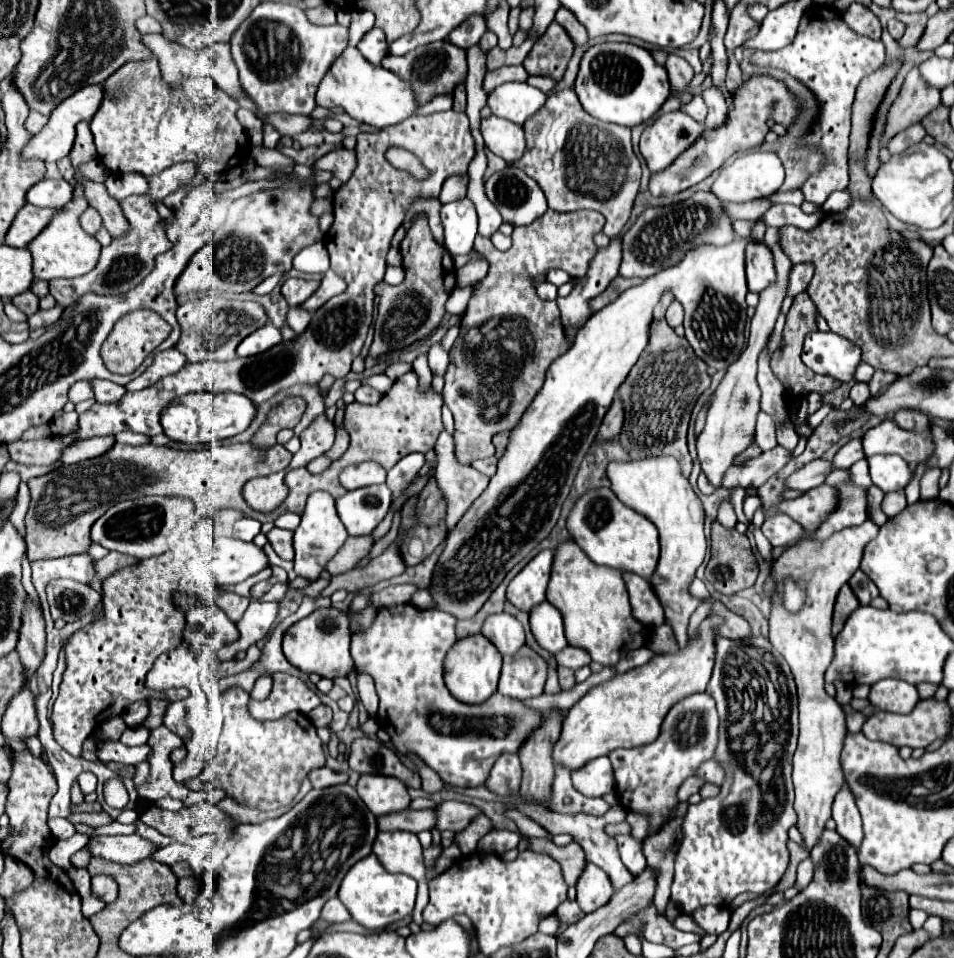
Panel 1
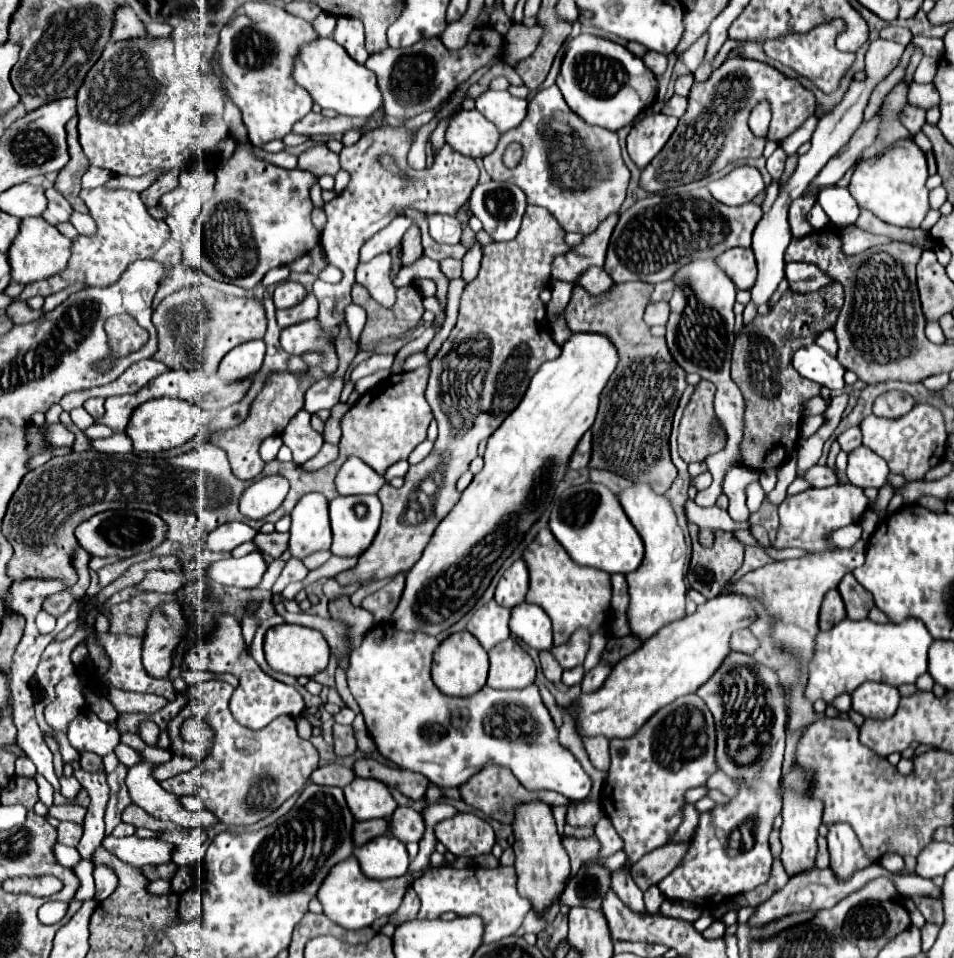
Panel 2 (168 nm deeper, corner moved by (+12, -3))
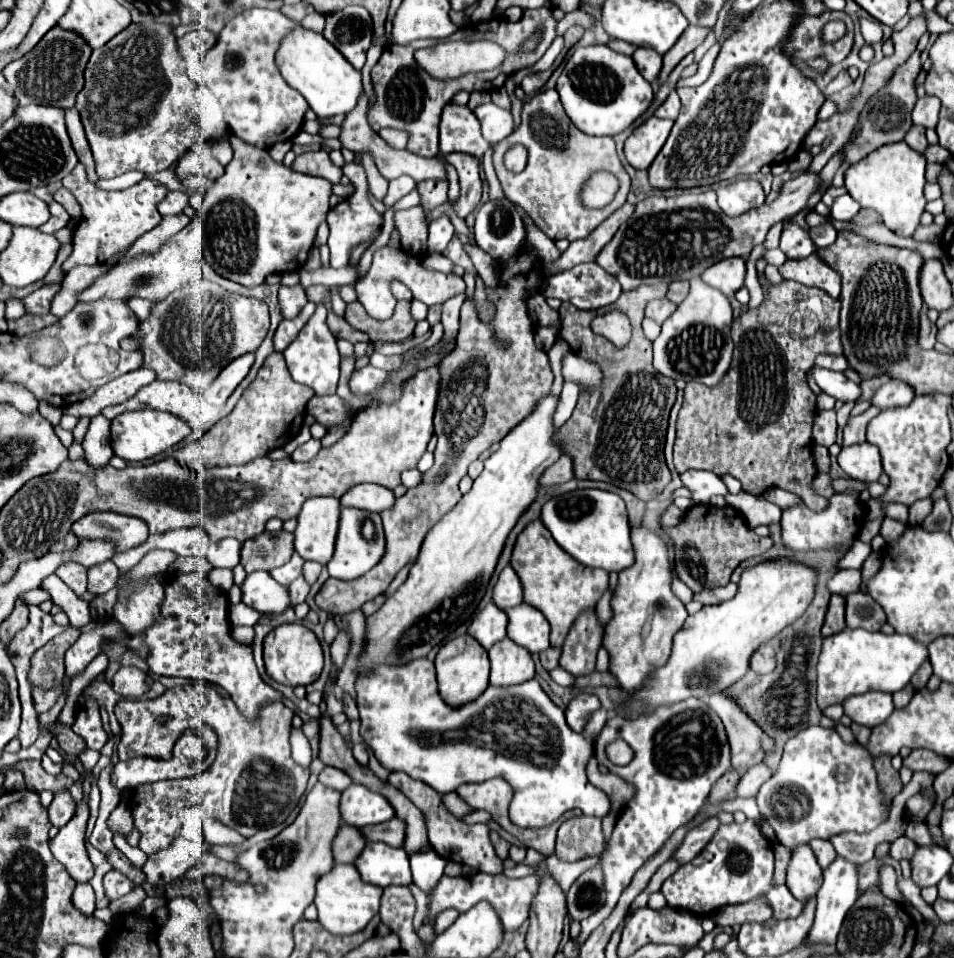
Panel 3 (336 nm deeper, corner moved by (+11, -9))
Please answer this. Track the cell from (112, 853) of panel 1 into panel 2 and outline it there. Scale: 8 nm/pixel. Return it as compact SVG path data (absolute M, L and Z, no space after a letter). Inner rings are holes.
M105 836L101 846L109 850L113 856L123 860L129 866L141 868L147 864L165 864L171 860L171 844L165 844L157 838L117 838L117 836Z

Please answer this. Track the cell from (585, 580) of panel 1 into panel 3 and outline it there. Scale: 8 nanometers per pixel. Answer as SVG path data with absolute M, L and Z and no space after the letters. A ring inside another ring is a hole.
M540 520L530 522L516 538L510 566L518 574L524 590L524 602L538 608L552 626L550 644L562 646L572 622L578 612L594 608L604 590L608 588L608 572L588 568L574 558L570 558L558 544L552 540L552 534L544 528Z

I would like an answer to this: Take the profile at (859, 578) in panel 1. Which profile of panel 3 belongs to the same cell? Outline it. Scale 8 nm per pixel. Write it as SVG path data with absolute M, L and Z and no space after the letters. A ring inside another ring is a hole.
M862 592L846 596L846 626L878 632L886 622L886 614L880 604Z

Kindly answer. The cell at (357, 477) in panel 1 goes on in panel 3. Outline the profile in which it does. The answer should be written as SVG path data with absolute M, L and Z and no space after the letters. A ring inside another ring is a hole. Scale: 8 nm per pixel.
M358 484L354 488L348 490L348 494L344 494L340 498L342 506L346 508L358 508L358 510L366 510L366 512L382 512L394 506L396 498L392 494L392 490L378 486L378 484Z

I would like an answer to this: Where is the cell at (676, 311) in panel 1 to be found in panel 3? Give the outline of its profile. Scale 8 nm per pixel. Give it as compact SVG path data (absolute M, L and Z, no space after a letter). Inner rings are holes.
M662 298L662 300L650 300L646 306L646 316L656 320L658 324L662 324L672 312L676 310L676 304L672 304L670 300Z

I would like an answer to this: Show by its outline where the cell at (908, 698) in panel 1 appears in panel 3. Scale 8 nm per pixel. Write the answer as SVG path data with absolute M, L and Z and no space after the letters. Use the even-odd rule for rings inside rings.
M868 692L868 694L858 694L850 696L844 700L844 714L850 716L856 724L874 728L882 724L892 712L892 694L888 692Z

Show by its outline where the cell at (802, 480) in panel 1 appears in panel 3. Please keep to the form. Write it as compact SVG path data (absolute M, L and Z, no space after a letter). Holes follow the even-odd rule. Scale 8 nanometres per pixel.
M838 478L832 482L836 492L864 492L868 488L868 484L854 480L854 478Z

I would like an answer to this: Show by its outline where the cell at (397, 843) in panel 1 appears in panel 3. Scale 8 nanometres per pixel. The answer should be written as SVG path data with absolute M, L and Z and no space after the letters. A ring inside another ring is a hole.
M368 842L358 860L354 862L360 876L368 884L376 884L380 888L398 884L412 884L410 862L402 848L392 848L384 842Z

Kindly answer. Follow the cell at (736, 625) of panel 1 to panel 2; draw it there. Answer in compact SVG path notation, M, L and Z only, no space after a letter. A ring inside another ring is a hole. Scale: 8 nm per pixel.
M747 628L733 632L733 636L731 636L731 650L743 652L743 654L753 654L755 648L757 648L757 638Z

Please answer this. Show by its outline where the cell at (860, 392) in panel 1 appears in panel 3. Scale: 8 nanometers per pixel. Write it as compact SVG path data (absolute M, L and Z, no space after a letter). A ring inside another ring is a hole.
M822 410L816 414L812 438L816 444L830 448L836 442L836 412L834 410Z

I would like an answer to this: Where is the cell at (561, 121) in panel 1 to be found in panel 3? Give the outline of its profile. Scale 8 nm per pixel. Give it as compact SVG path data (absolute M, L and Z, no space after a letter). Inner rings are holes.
M556 90L538 92L534 98L524 102L520 128L506 140L498 142L494 148L494 168L506 198L522 206L528 216L540 226L540 230L544 230L544 234L552 240L566 238L572 242L586 238L600 222L604 222L614 210L618 210L626 202L630 190L630 176L626 174L616 154L614 140L606 136L594 138L580 132L566 116ZM514 144L522 144L528 150L528 164L520 174L512 174L504 166L504 154ZM596 170L612 172L620 180L620 190L608 206L600 210L588 210L580 204L578 192L582 190L588 176Z

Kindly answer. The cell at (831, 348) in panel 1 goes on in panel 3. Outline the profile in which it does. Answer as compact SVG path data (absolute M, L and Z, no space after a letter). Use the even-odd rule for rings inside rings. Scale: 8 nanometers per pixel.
M812 368L812 372L814 372L814 380L820 386L820 390L840 402L856 402L862 396L860 386L848 380L842 372L832 372L824 368Z

